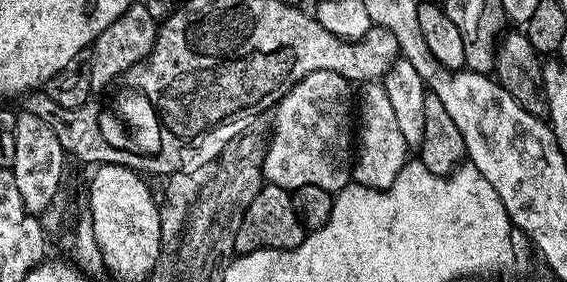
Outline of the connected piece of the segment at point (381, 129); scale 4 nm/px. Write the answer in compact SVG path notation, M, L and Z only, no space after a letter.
M367 82L360 90L360 109L356 114L356 157L352 162L352 178L359 186L386 190L406 167L408 147L396 121L395 110L388 100L383 83Z

